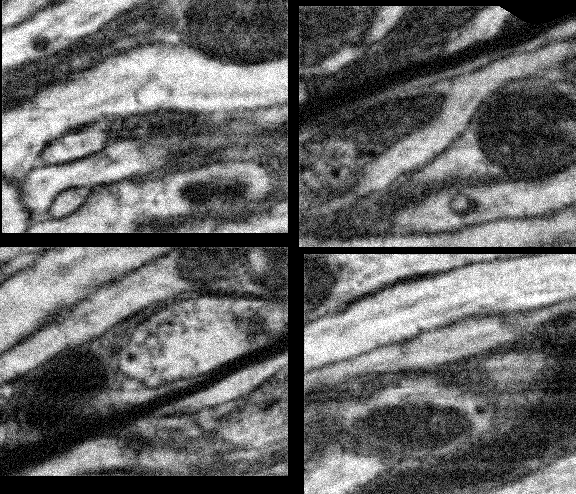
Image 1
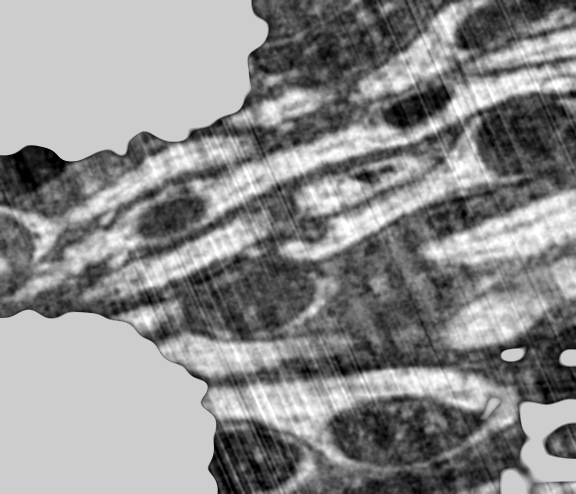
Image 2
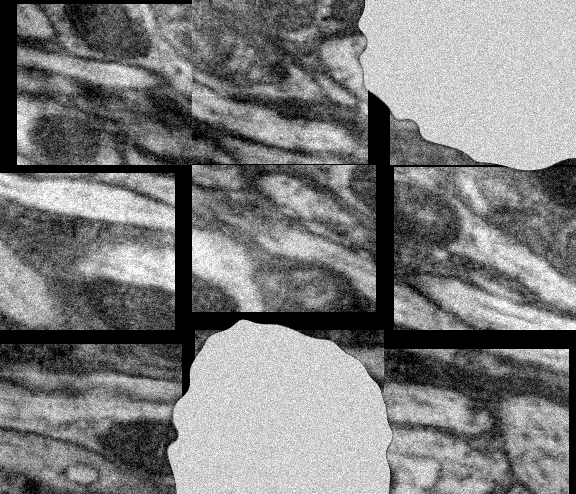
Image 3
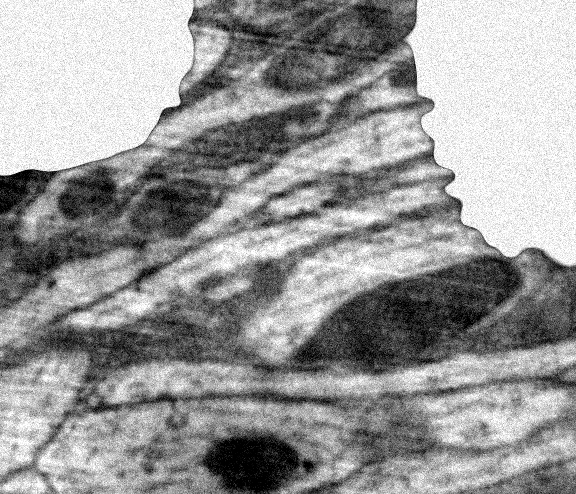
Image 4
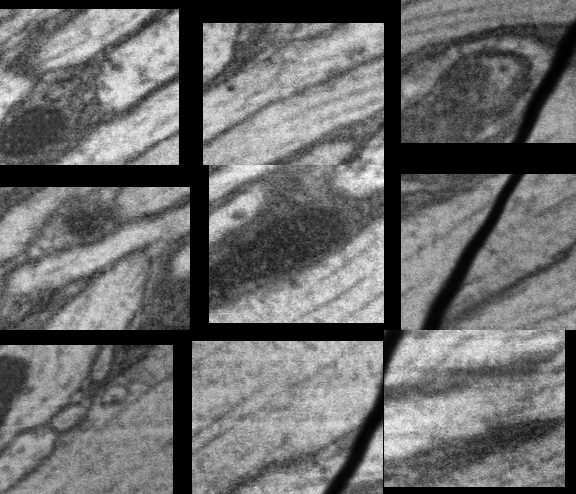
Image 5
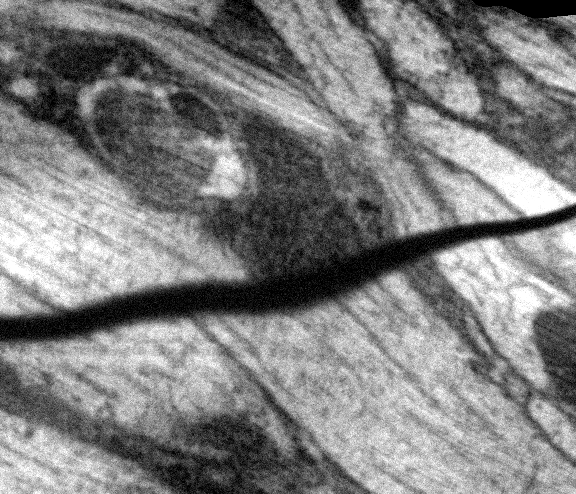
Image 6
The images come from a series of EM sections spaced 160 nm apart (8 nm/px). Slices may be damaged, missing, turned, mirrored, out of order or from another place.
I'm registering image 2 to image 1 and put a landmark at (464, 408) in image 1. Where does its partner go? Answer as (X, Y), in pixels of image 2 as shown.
(453, 411)

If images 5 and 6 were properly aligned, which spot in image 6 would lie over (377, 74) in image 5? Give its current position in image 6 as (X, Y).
(224, 66)

